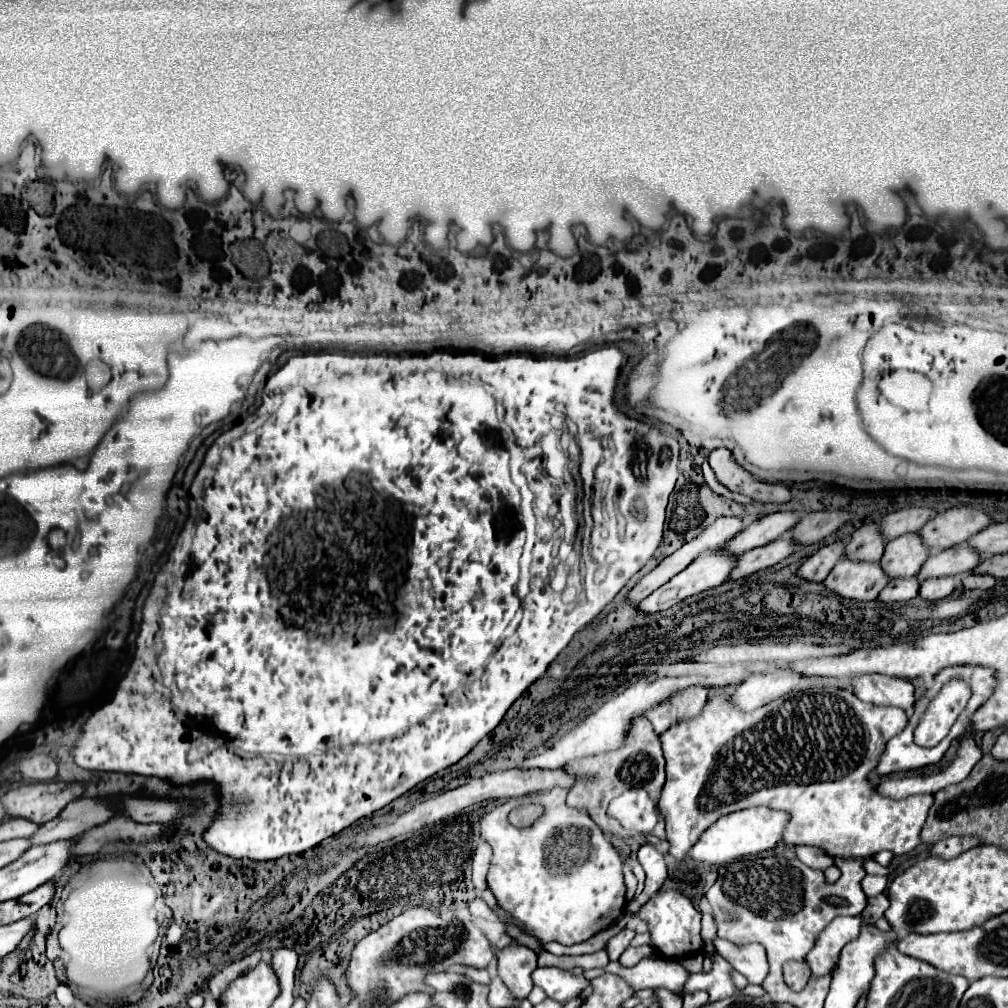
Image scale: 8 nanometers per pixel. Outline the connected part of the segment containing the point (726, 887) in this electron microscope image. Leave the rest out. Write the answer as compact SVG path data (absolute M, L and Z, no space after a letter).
M783 856L739 860L721 866L717 882L705 894L713 908L719 938L735 946L753 942L765 946L771 970L763 988L773 1002L781 1002L781 966L787 960L805 960L833 918L859 914L867 904L867 896L859 884L865 876L863 860L837 860L837 866L843 874L835 884L829 884L821 870L813 870L799 860L787 860Z

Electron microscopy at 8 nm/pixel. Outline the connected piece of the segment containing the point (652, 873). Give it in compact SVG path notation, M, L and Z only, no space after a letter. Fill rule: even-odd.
M643 844L639 848L639 852L637 852L637 858L639 858L639 864L643 866L643 870L645 870L645 888L643 888L641 896L637 896L631 902L627 902L627 912L633 912L633 914L661 888L661 884L667 878L665 858L655 846Z

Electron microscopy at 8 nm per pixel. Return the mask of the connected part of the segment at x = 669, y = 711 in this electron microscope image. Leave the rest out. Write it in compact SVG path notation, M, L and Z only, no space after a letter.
M689 686L683 692L677 692L667 700L649 708L645 712L645 718L653 724L655 734L663 734L677 720L697 716L711 692L713 688L707 686Z

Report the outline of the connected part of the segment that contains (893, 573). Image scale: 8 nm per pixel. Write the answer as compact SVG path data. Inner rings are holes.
M911 532L905 536L899 536L895 540L889 540L885 546L885 554L881 558L883 570L891 578L909 578L917 576L923 568L925 560L929 558L931 550L919 536L919 532Z

